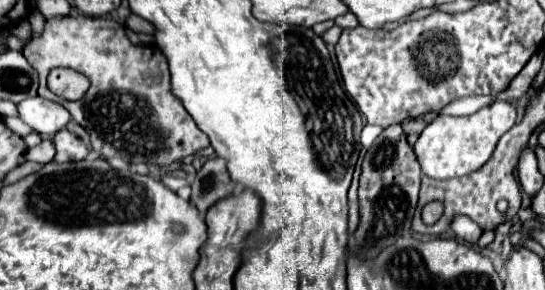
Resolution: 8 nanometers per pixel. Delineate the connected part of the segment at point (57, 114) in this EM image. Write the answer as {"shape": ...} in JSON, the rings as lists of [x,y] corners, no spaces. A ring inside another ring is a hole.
{"shape":[[[42,97],[24,99],[22,103],[18,103],[18,111],[24,123],[28,123],[36,133],[48,137],[56,135],[72,119],[70,113],[60,103]]]}

